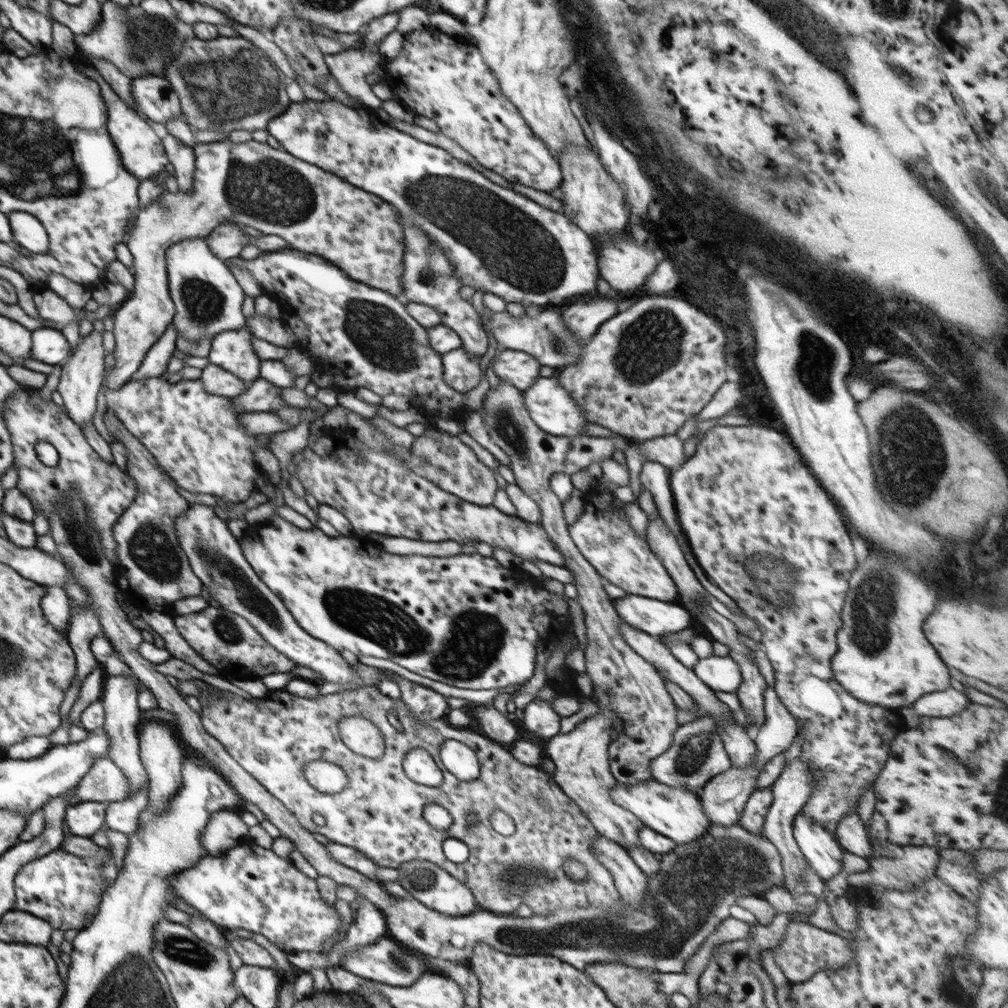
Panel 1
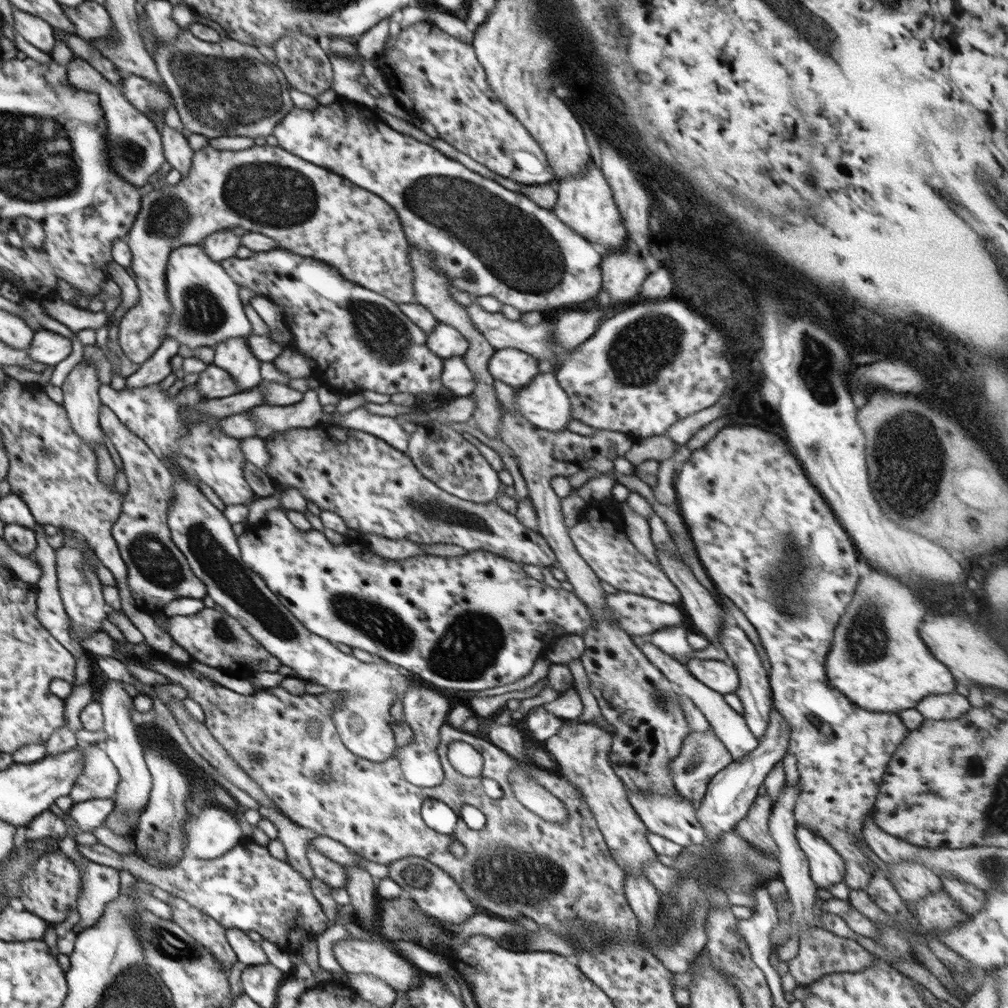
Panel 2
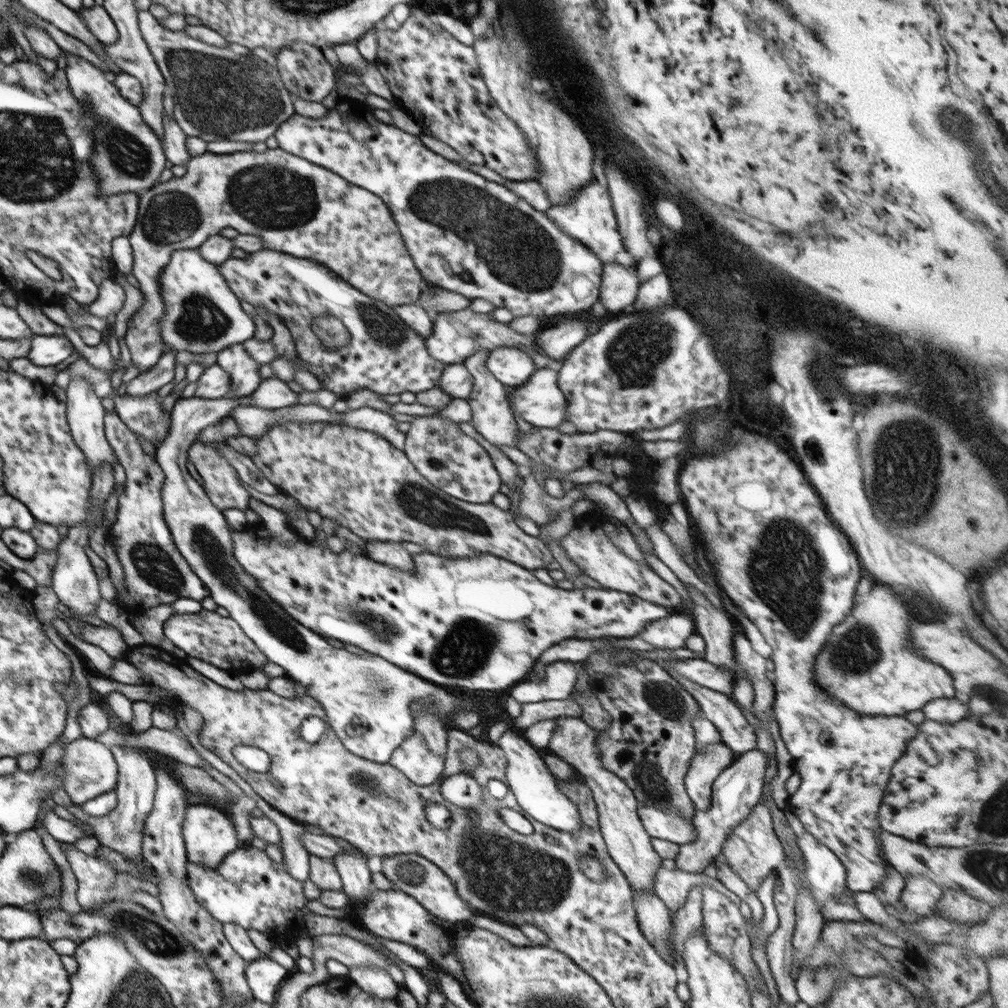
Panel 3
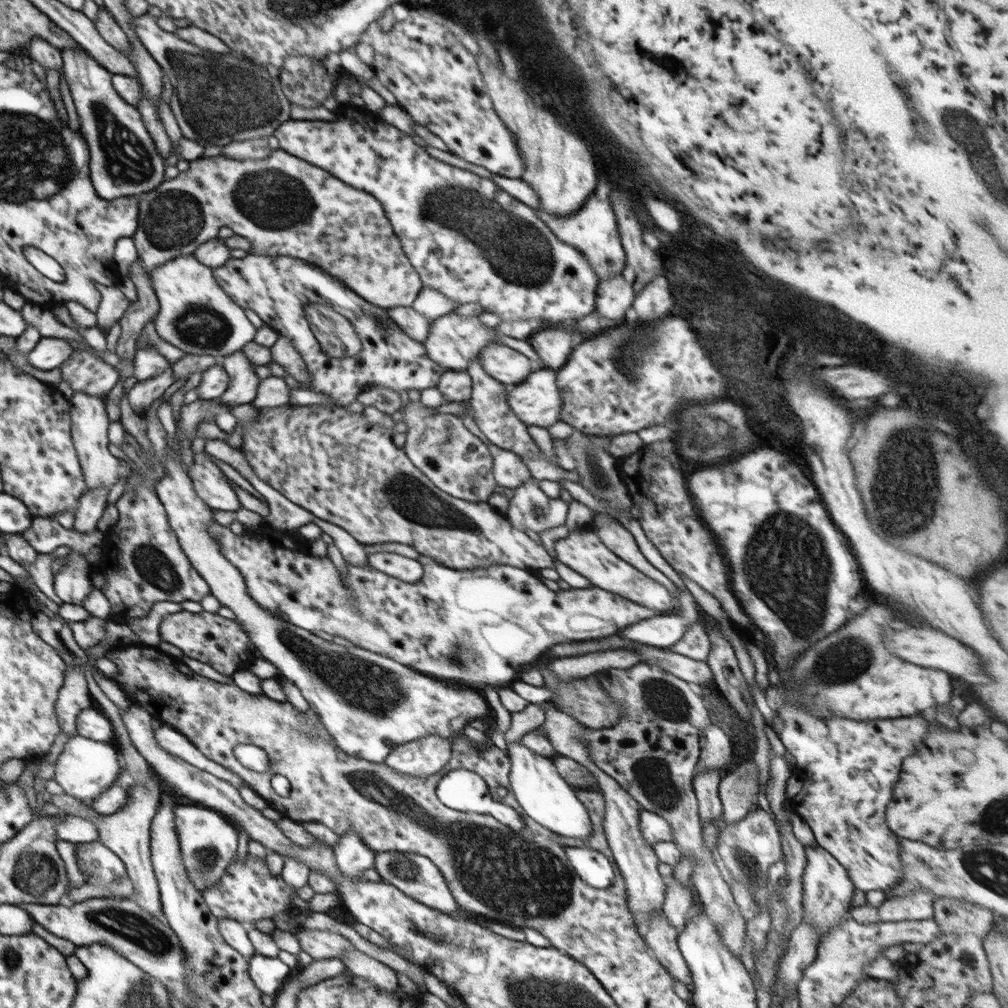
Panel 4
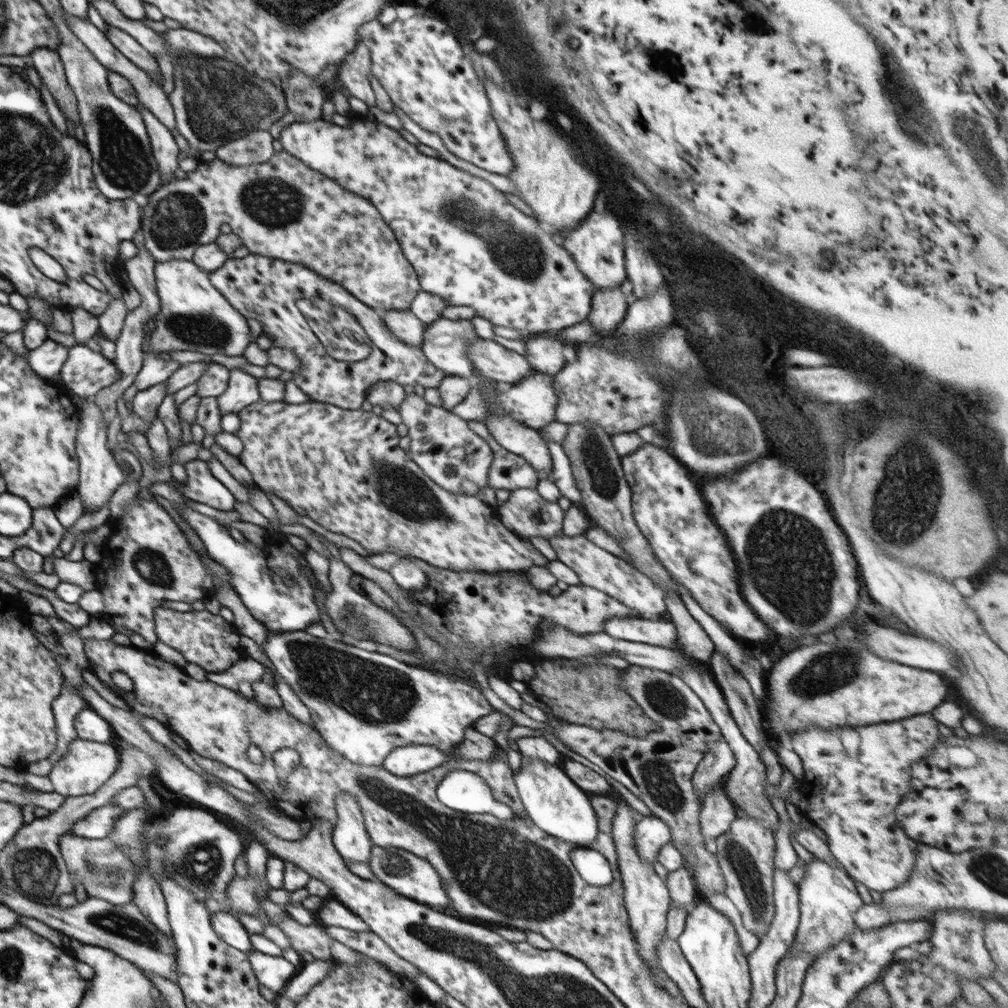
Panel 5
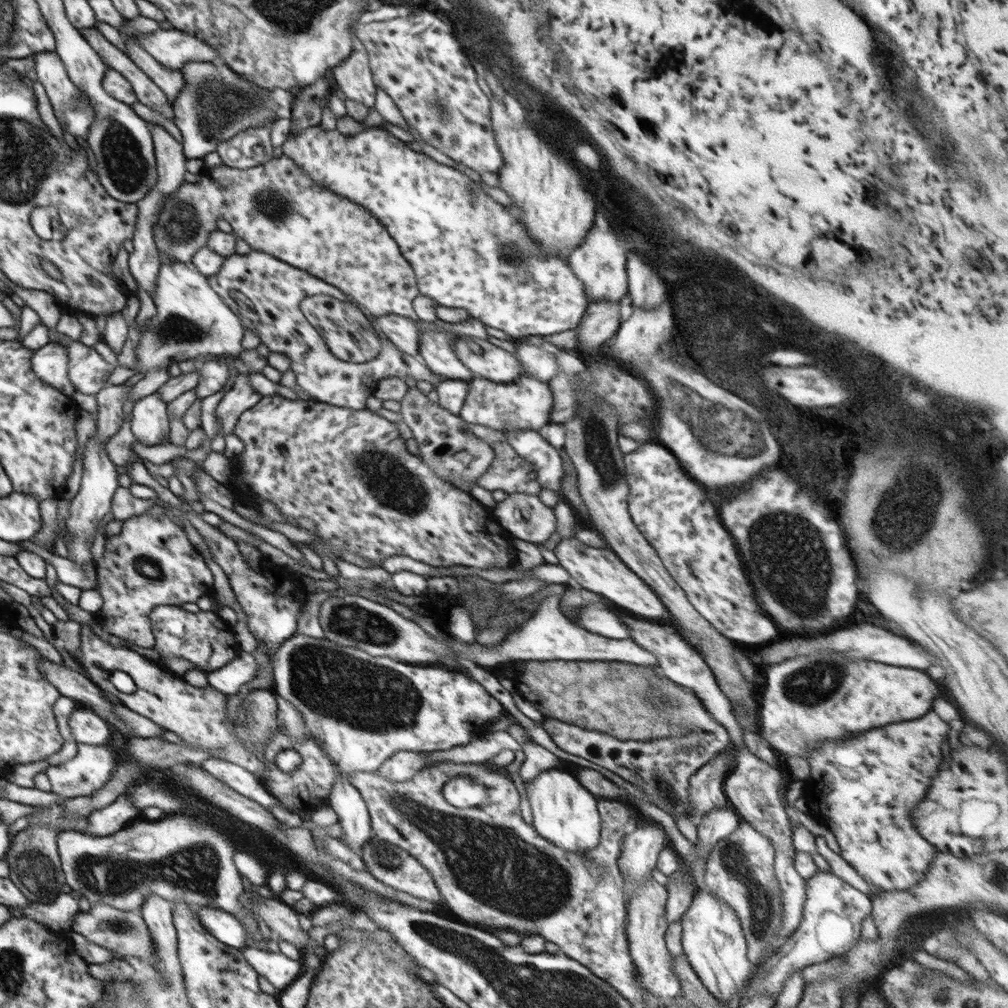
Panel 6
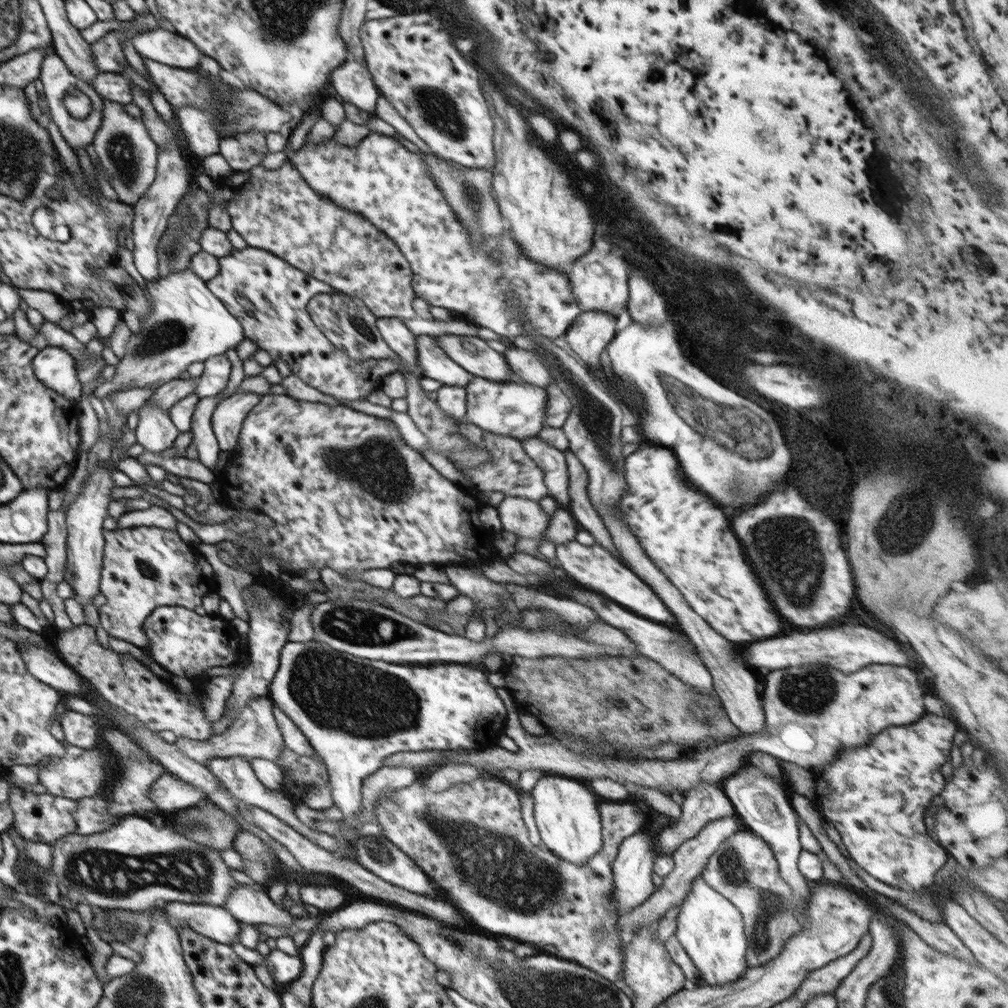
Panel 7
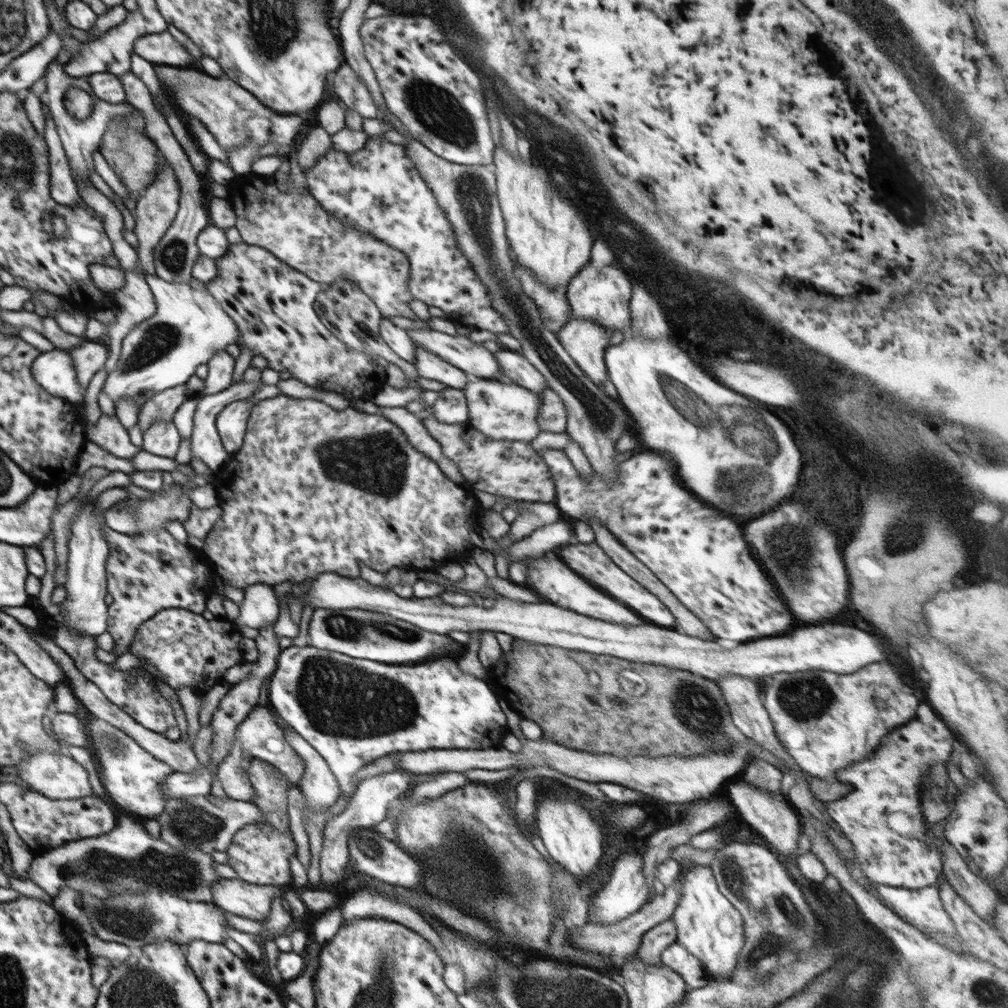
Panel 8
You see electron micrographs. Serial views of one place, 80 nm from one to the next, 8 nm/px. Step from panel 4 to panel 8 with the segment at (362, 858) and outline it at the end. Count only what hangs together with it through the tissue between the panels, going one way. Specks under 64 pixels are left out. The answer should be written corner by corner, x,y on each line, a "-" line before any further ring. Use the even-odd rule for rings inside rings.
291,645
279,656
268,694
270,707
328,763
338,779
340,799
348,804
357,789
353,782
355,774
378,758
428,749
495,748
501,746
509,732
507,718
499,704
500,695
494,694
487,681
464,673
456,660
447,658
420,666
396,666
351,658
312,645

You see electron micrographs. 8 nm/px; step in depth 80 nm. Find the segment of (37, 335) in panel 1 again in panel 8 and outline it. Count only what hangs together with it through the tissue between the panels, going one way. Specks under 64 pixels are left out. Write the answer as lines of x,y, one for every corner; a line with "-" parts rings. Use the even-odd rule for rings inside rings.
62,349
40,353
31,366
34,380
48,393
70,402
84,400
72,357

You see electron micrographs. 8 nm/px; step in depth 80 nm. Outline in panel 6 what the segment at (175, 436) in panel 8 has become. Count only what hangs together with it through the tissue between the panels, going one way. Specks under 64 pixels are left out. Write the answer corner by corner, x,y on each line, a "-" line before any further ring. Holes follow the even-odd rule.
157,392
145,396
135,403
131,431
138,442
148,446
161,444
161,440
169,437
170,421
167,415
167,403

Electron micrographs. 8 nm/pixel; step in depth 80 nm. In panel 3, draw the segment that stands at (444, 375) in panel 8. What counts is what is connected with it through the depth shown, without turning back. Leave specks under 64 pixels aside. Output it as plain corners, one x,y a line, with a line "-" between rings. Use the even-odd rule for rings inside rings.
466,307
434,317
432,333
425,338
425,343
429,354
436,360
440,360
446,365
463,364
469,356
483,348
491,351
500,347
518,349
520,346
527,346
541,353
535,344
537,334
538,331
533,332
533,334
521,335
512,330
510,324
496,322
490,317
490,314
478,314

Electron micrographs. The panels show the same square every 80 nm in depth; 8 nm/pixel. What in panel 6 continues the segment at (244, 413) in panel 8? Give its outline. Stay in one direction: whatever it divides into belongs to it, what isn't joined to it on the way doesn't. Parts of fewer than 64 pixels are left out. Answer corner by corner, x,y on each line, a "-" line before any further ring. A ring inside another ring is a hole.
239,373
236,383
220,400
215,414
220,431
211,440
211,450
225,453
227,443
233,438
236,423
243,412
254,406
262,398
249,383
246,374

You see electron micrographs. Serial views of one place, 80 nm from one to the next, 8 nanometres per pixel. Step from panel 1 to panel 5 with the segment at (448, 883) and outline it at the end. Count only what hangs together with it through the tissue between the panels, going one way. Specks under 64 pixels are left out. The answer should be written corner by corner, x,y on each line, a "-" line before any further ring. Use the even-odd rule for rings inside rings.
373,845
369,865
375,879
394,888
395,891
409,899
432,906
434,910
443,912
450,906
450,899
442,888
438,871
427,861
411,852
396,847

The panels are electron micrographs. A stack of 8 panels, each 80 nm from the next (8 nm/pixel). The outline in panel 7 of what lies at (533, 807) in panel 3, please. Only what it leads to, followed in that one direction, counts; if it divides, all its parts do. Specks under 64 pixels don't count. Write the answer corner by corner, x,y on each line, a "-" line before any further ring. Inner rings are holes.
544,774
531,790
531,796
534,798
534,818
543,846
578,866
584,866
600,852
603,845
601,815
596,806
596,794
584,781

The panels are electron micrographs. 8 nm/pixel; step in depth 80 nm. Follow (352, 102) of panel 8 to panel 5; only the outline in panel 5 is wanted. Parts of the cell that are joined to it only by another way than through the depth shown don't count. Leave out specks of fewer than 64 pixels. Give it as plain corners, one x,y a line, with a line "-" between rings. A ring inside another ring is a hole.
360,42
350,53
351,64
347,66
342,63
337,74
342,80
345,93
362,100
369,107
376,107
374,91
370,87
368,76
371,74
371,52
368,47

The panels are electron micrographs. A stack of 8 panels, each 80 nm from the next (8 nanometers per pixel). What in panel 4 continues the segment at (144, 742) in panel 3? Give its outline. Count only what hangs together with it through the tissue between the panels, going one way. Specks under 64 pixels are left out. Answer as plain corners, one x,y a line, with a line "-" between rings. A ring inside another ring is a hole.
162,725
160,729
154,730
154,738
159,747
165,748
168,752
175,754
178,758
185,760
188,764
217,776
220,780
229,782
237,789
244,786
241,776
233,773
225,766
210,760
205,754
202,754
192,745
192,742
185,735
176,731
174,727

